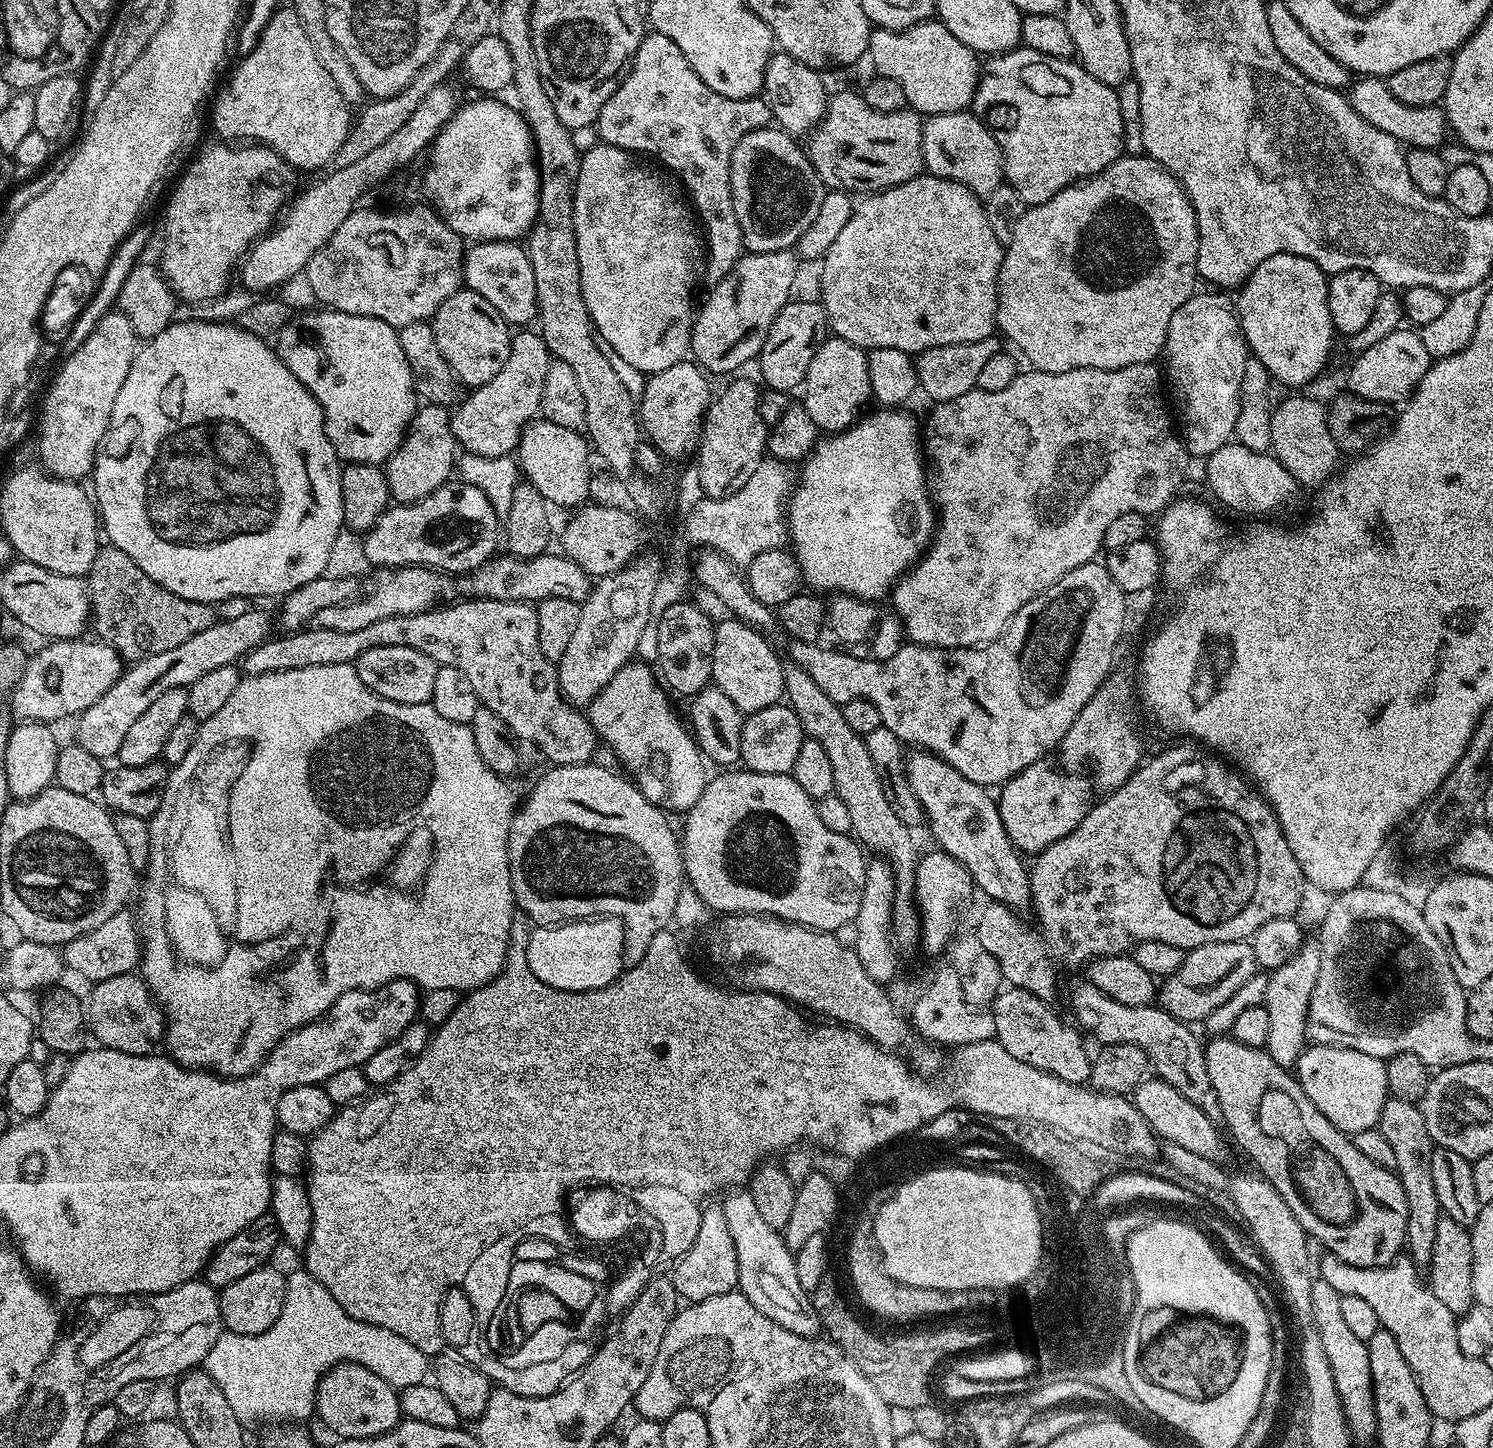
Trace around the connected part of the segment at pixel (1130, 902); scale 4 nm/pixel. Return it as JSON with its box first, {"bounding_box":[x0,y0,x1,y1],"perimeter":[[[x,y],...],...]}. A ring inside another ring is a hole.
{"bounding_box":[974,742,1306,1002],"perimeter":[[[1176,742],[1173,748],[1158,753],[1153,760],[1145,759],[1121,788],[1107,793],[1093,806],[1074,831],[1066,834],[1066,838],[1046,846],[1046,850],[1039,852],[1033,860],[1036,861],[1031,861],[1028,873],[1032,887],[1031,911],[1036,912],[1040,932],[1027,928],[1016,917],[1019,915],[1013,909],[995,902],[985,903],[985,908],[980,912],[980,921],[974,925],[974,931],[982,942],[983,949],[998,962],[1003,979],[1011,987],[1021,988],[1034,994],[1039,1000],[1049,1002],[1055,1001],[1056,979],[1060,976],[1060,964],[1065,964],[1068,968],[1076,968],[1079,964],[1087,966],[1103,956],[1131,953],[1136,945],[1147,940],[1170,942],[1170,946],[1178,946],[1185,950],[1210,942],[1248,940],[1256,933],[1258,926],[1270,922],[1270,918],[1295,917],[1300,903],[1304,900],[1304,879],[1306,879],[1304,867],[1300,865],[1298,858],[1294,858],[1294,850],[1290,850],[1290,842],[1286,842],[1286,834],[1280,825],[1280,818],[1271,804],[1231,763],[1225,762],[1219,755],[1192,742]]]}

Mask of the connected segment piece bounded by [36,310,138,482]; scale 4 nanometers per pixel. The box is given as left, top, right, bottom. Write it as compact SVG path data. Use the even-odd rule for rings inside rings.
M112 310L93 326L92 333L65 358L48 393L47 388L43 393L44 405L41 403L38 408L40 437L36 440L36 452L40 455L39 467L48 475L80 482L91 473L96 464L96 448L102 434L106 434L118 390L122 390L122 382L126 382L126 374L130 374L137 351L138 341L134 326L130 326L130 318L118 310Z

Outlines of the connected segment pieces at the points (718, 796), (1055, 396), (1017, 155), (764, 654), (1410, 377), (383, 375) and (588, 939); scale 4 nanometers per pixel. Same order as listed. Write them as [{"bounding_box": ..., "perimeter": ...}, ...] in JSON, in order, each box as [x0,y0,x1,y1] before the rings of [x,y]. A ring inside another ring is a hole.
[{"bounding_box":[682,770,866,932],"perimeter":[[[724,770],[721,776],[707,781],[694,806],[687,812],[682,828],[682,851],[684,853],[684,874],[687,883],[698,894],[704,907],[716,914],[755,914],[758,916],[776,916],[779,920],[787,920],[790,924],[801,924],[807,928],[817,928],[819,932],[836,932],[846,929],[853,923],[858,914],[858,906],[862,906],[862,890],[866,886],[866,852],[851,835],[843,831],[835,832],[822,822],[816,809],[817,801],[798,786],[791,774],[758,774],[747,770]]]},{"bounding_box":[890,362,1190,648],"perimeter":[[[1149,362],[1110,370],[1079,368],[1065,372],[1021,371],[1014,382],[1010,382],[1010,386],[1005,386],[1002,390],[974,387],[950,402],[942,402],[933,407],[928,421],[925,424],[923,421],[922,424],[922,448],[930,465],[930,488],[938,509],[938,523],[932,543],[928,545],[924,555],[897,580],[890,593],[891,611],[904,625],[904,635],[911,643],[925,644],[931,648],[979,648],[982,644],[990,643],[1002,634],[1010,618],[1014,618],[1014,614],[1018,614],[1018,610],[1022,610],[1026,602],[1054,586],[1054,582],[1070,574],[1070,570],[1083,564],[1091,564],[1101,555],[1106,529],[1110,522],[1114,522],[1114,518],[1131,512],[1159,514],[1172,503],[1184,480],[1190,455],[1174,427],[1174,420],[1166,403],[1166,392],[1162,387],[1162,372],[1156,366]]]},{"bounding_box":[970,46,1125,206],"perimeter":[[[1017,46],[1008,52],[993,55],[989,60],[992,61],[983,65],[970,108],[976,117],[992,131],[992,136],[998,142],[1004,159],[1004,179],[1007,184],[1014,186],[1014,190],[1018,190],[1018,194],[1022,194],[1025,205],[1031,206],[1046,202],[1054,198],[1054,194],[1058,194],[1064,188],[1069,188],[1071,184],[1079,184],[1087,180],[1089,176],[1097,176],[1099,172],[1106,170],[1106,166],[1110,166],[1115,160],[1125,155],[1122,106],[1118,106],[1117,89],[1106,86],[1106,82],[1098,82],[1098,78],[1093,78],[1075,59],[1050,58],[1046,54],[1038,54],[1038,50]]]},{"bounding_box":[712,618,785,713],"perimeter":[[[727,618],[728,620],[719,621],[716,624],[716,633],[714,634],[714,662],[712,663],[712,684],[722,694],[728,695],[730,702],[738,706],[742,713],[757,712],[766,710],[766,706],[774,706],[785,699],[784,682],[783,682],[783,659],[776,657],[776,652],[770,640],[763,632],[742,620]]]},{"bounding_box":[1347,326,1434,406],"perimeter":[[[1404,326],[1394,334],[1386,334],[1386,338],[1374,342],[1374,346],[1359,353],[1353,360],[1356,361],[1348,368],[1347,391],[1353,396],[1361,396],[1363,400],[1373,400],[1389,406],[1396,406],[1407,400],[1422,374],[1426,374],[1428,367],[1434,363],[1433,357],[1423,345],[1419,331],[1409,330]]]},{"bounding_box":[274,310,418,465],"perimeter":[[[319,310],[296,314],[275,337],[274,347],[282,362],[314,394],[324,411],[326,438],[341,461],[349,464],[383,465],[398,450],[408,432],[408,423],[418,407],[416,387],[412,384],[410,362],[402,354],[400,333],[378,318],[351,316],[345,312]]]},{"bounding_box":[527,916,624,992],"perimeter":[[[616,916],[569,921],[562,925],[537,925],[529,931],[527,961],[542,982],[555,989],[585,992],[617,979],[624,969],[624,924]]]}]

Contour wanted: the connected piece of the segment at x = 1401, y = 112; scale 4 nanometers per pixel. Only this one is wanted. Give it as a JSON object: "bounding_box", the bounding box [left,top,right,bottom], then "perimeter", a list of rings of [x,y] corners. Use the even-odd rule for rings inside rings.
{"bounding_box":[1346,76,1450,149],"perimeter":[[[1360,76],[1351,81],[1346,95],[1350,106],[1355,112],[1366,118],[1370,126],[1378,126],[1382,134],[1390,134],[1390,138],[1400,141],[1401,145],[1408,148],[1435,148],[1440,149],[1450,136],[1448,119],[1440,104],[1430,106],[1406,106],[1398,102],[1394,94],[1390,94],[1387,83],[1379,76]]]}

